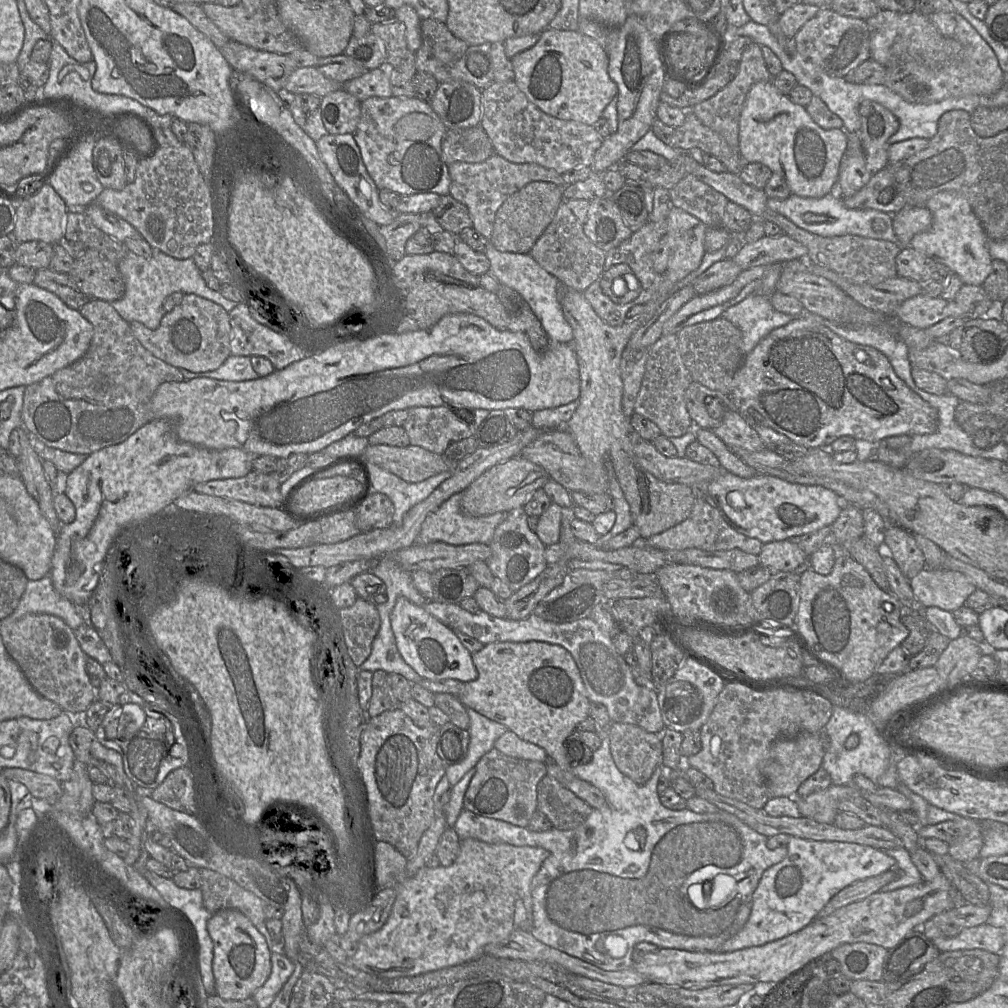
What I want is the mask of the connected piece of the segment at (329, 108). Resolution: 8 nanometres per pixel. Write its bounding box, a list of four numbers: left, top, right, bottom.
[320,88,360,134]

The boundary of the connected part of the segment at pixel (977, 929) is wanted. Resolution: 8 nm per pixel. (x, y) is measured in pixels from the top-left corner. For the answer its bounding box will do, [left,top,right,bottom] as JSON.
[932,923,1004,953]

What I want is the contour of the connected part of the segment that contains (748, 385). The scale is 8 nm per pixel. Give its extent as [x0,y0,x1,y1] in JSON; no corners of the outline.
[731,317,938,449]

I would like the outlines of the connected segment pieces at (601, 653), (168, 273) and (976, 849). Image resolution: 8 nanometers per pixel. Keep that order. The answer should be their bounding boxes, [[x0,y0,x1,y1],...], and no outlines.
[[423,601,665,734],[110,249,237,329],[918,818,983,863]]

